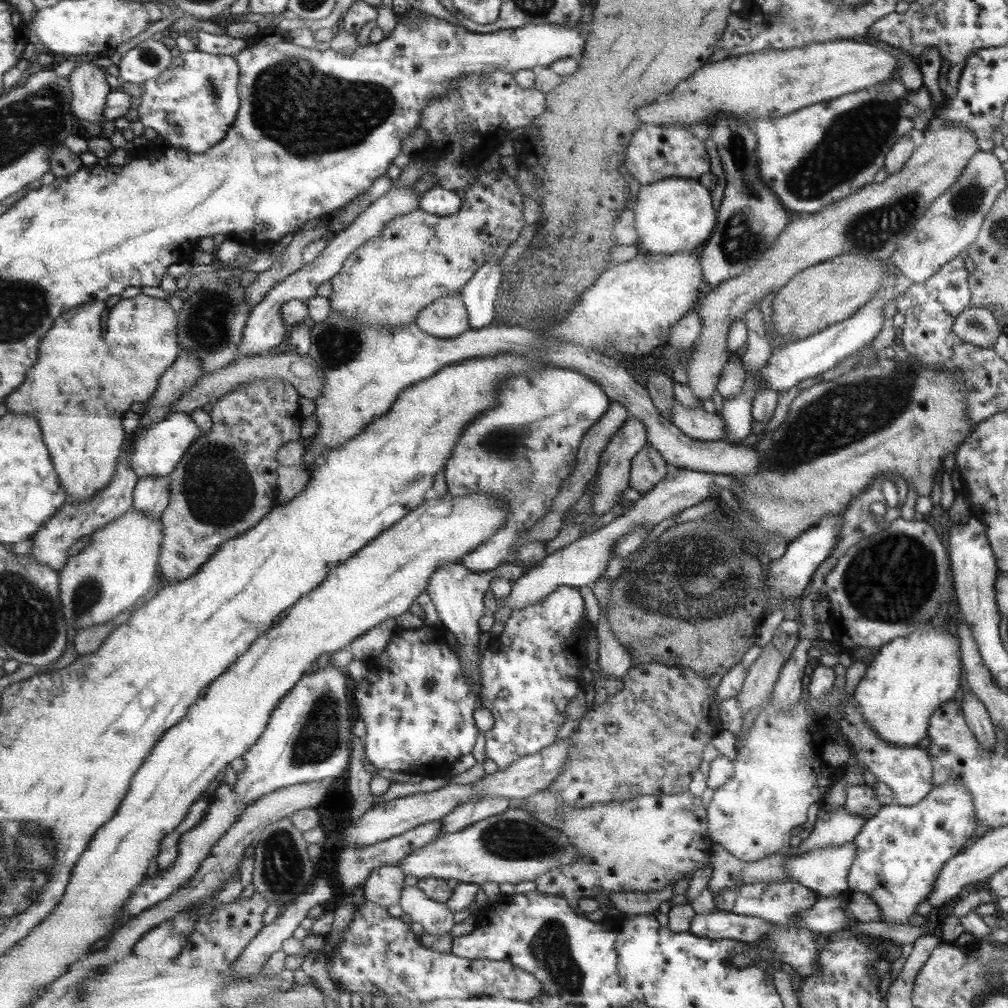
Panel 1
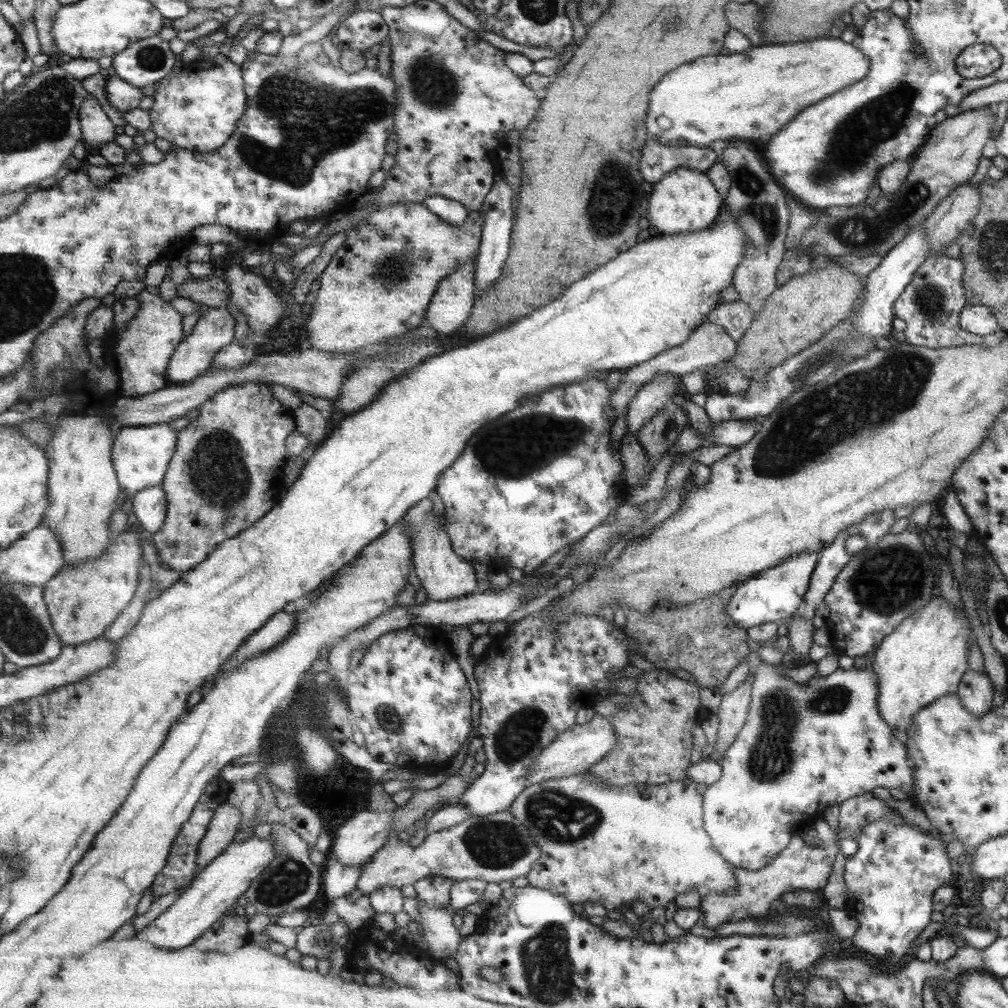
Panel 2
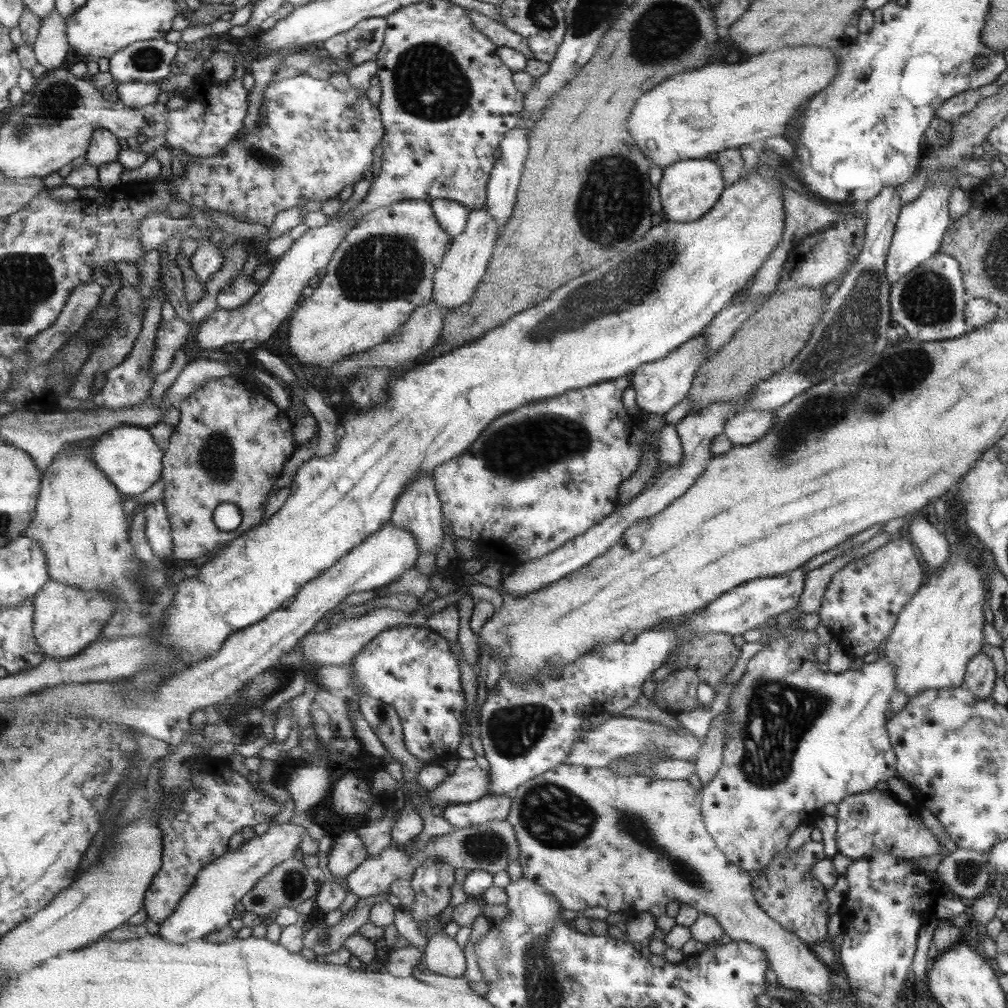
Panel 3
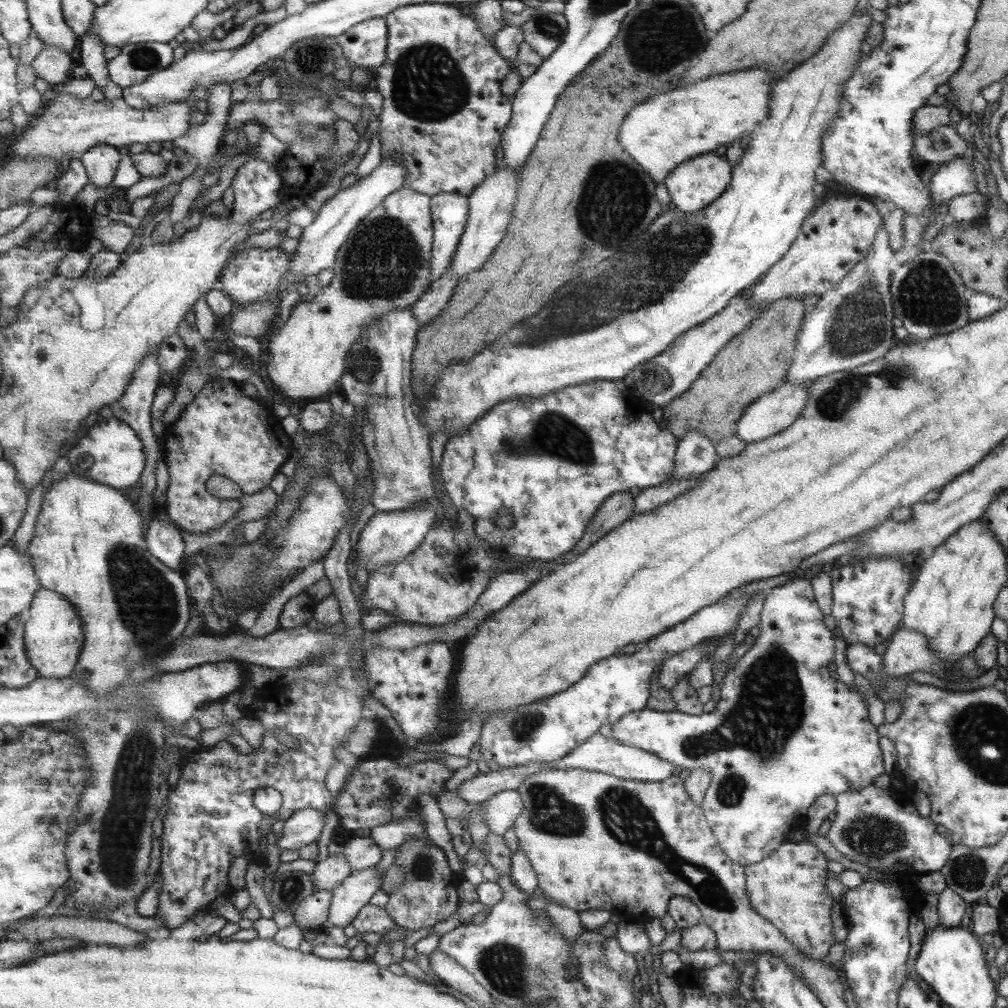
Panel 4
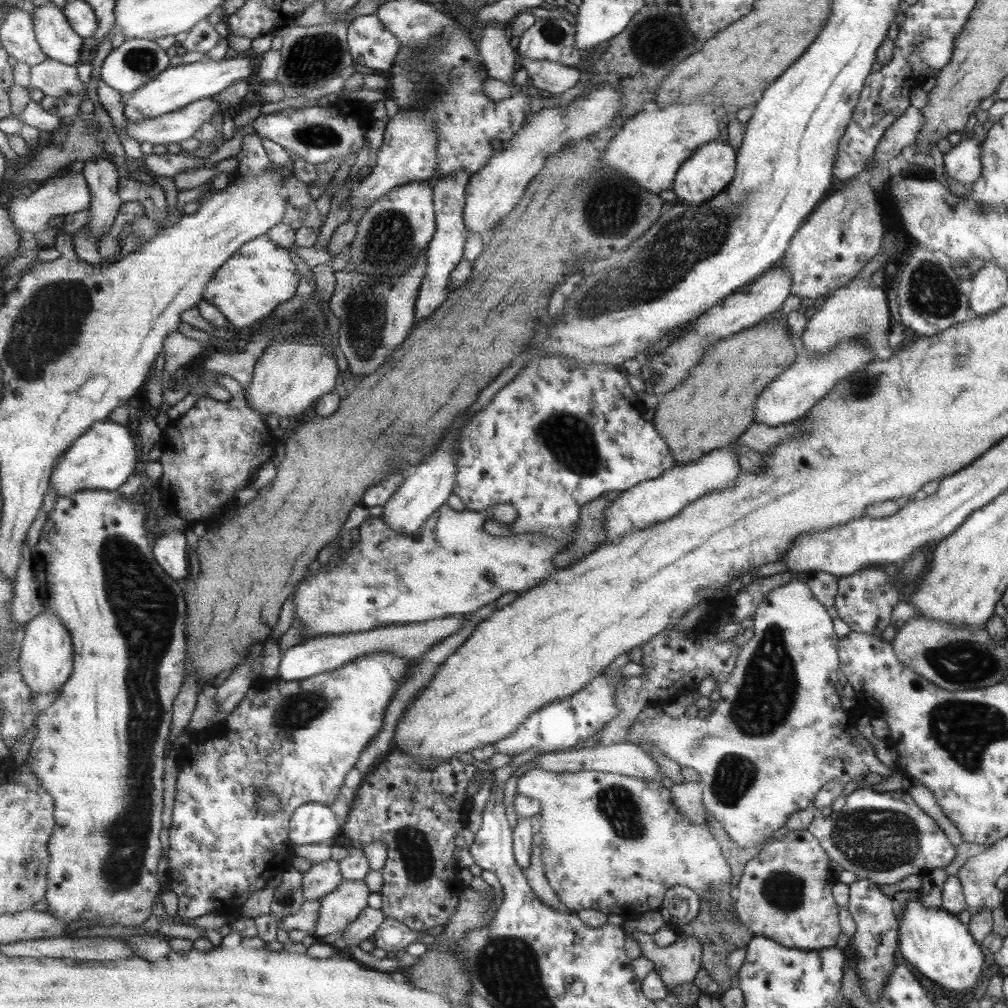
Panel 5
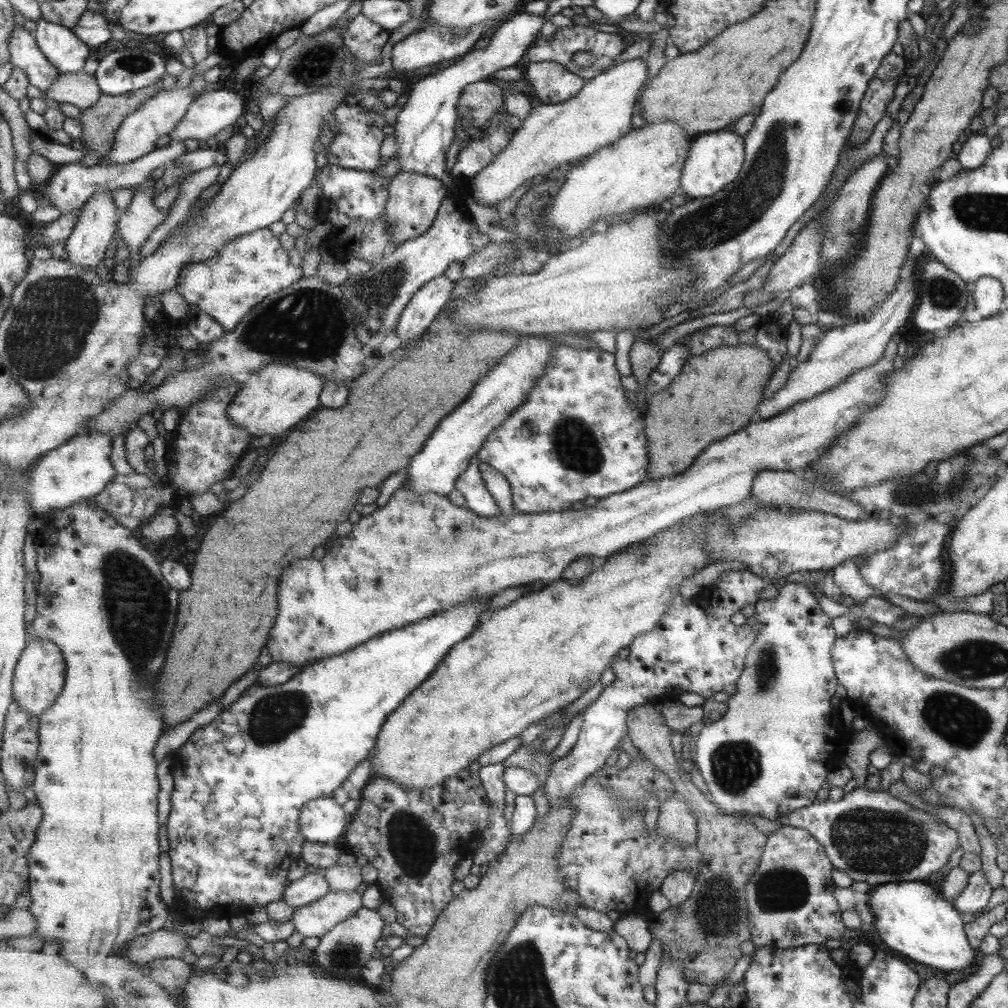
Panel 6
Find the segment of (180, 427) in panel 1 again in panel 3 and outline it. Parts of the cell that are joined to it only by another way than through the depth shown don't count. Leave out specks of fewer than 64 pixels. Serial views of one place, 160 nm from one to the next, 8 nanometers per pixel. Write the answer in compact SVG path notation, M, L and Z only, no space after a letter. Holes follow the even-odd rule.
M133 425L114 428L98 437L91 451L96 465L127 497L147 492L162 477L165 454L147 428Z

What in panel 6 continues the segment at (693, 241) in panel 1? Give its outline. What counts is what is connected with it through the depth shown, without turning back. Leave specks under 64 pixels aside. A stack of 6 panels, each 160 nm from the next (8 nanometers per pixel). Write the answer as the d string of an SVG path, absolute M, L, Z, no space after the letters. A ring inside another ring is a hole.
M723 130L696 136L689 147L680 174L680 188L687 198L700 199L715 195L723 187L737 179L744 162L744 137L733 130Z

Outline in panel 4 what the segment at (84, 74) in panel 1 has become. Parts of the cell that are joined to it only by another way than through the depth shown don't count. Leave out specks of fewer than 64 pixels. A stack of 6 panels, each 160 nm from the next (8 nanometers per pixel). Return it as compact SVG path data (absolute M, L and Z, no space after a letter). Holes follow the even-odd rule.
M100 144L82 155L89 182L99 188L114 184L115 175L121 162L119 147L112 144Z

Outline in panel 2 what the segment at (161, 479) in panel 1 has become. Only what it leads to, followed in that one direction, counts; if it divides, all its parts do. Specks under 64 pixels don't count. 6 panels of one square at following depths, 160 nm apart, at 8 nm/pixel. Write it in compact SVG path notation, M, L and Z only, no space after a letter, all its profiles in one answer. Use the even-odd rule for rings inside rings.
M162 485L138 492L133 498L138 526L150 535L162 530L168 516L168 500Z

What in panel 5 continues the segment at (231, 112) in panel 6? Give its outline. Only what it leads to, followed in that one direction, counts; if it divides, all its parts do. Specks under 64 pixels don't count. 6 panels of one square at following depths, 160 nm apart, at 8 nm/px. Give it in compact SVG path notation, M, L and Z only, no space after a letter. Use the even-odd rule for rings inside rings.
M204 98L175 112L155 116L147 120L125 119L127 136L137 142L150 142L153 145L167 145L189 140L197 130L211 122L217 113L223 114L221 105L215 99Z

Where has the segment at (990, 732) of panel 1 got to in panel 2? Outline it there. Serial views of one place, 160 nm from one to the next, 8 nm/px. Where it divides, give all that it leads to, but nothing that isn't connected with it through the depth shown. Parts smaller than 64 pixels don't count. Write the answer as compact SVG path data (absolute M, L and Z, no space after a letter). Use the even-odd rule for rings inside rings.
M967 670L955 693L960 697L961 704L975 717L981 717L992 709L993 688L983 671Z

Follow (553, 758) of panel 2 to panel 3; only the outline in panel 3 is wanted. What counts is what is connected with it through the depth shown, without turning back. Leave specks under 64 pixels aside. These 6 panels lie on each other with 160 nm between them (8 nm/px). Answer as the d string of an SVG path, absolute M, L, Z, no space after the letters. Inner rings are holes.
M614 716L603 722L599 726L591 726L589 730L582 731L577 735L577 740L573 741L572 751L569 752L565 764L579 765L582 767L601 768L610 764L611 761L627 758L634 753L639 753L647 749L655 749L661 753L665 748L665 755L669 759L693 761L699 751L700 742L687 728L673 730L668 726L651 722L651 720L637 720L637 718L625 718Z

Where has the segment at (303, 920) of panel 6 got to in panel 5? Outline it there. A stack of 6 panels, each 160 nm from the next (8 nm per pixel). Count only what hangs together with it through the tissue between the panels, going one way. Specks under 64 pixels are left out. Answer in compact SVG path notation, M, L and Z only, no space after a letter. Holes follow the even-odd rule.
M344 880L336 891L321 899L321 914L312 934L324 937L344 931L370 906L371 894L363 880Z

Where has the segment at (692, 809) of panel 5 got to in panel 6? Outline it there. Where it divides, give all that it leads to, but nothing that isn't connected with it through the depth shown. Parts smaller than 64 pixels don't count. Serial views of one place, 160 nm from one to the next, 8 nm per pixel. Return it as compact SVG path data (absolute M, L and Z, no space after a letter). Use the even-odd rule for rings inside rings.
M675 794L659 806L655 829L664 838L679 840L681 845L693 845L697 836L694 822L686 804Z

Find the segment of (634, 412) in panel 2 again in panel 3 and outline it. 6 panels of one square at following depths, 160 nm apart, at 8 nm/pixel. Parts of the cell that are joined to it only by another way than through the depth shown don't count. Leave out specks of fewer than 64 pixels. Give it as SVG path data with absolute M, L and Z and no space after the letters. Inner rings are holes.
M703 332L687 342L680 344L675 351L670 352L664 359L641 365L629 376L630 387L636 394L636 404L645 415L663 415L675 404L679 404L692 388L693 378L697 368L706 359L706 340Z

